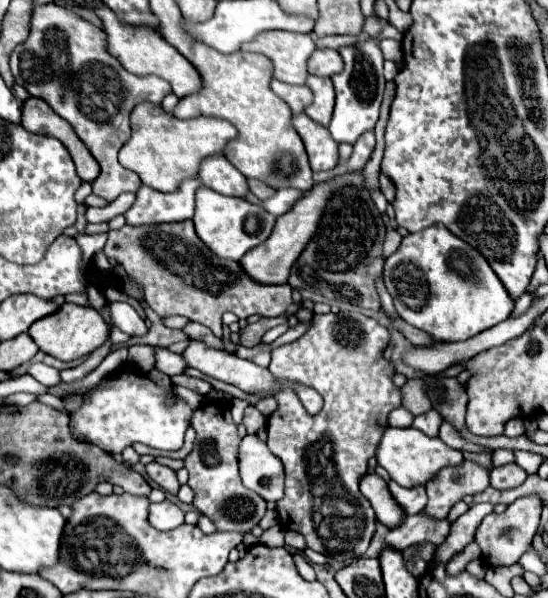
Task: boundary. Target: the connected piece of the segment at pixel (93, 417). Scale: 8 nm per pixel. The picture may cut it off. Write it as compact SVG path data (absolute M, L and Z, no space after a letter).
M132 365L122 367L114 377L110 387L94 389L92 395L84 397L82 407L72 415L70 427L84 435L86 441L112 453L122 453L122 449L132 443L144 443L164 451L180 449L184 443L184 431L190 425L192 409L182 399L174 405L166 405L166 393Z

